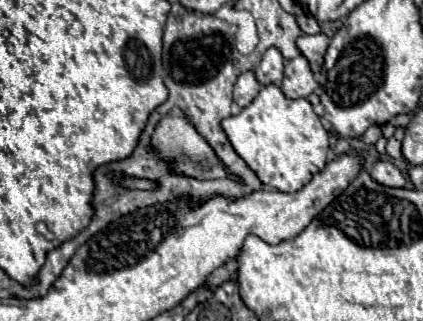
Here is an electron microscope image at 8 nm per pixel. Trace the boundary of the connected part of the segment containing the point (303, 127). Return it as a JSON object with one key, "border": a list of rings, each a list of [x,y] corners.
{"border":[[[276,85],[262,87],[260,95],[246,109],[222,121],[222,129],[234,151],[246,161],[264,187],[292,193],[302,189],[326,167],[330,135],[322,127],[320,117],[306,99],[286,99]]]}

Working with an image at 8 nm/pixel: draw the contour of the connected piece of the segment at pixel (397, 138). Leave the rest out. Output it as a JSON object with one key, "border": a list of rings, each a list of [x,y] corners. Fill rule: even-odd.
{"border":[[[398,127],[396,133],[388,139],[386,143],[386,153],[392,157],[392,159],[400,159],[402,157],[402,137],[404,137],[404,127]]]}

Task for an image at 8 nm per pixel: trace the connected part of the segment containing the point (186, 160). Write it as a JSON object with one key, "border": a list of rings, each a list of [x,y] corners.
{"border":[[[176,115],[176,117],[164,117],[154,135],[152,135],[152,147],[162,155],[162,159],[172,159],[174,161],[174,169],[188,175],[188,177],[196,177],[196,179],[218,179],[218,177],[228,177],[228,173],[224,171],[224,167],[218,163],[218,159],[214,157],[214,151],[210,149],[210,145],[204,141],[204,137],[188,123],[188,119],[184,115]]]}

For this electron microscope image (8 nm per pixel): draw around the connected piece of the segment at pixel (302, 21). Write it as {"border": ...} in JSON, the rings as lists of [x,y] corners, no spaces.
{"border":[[[300,15],[300,17],[298,17],[298,25],[300,25],[300,29],[302,29],[304,33],[308,33],[308,35],[316,35],[316,33],[320,33],[320,25],[318,25],[318,21],[316,21],[314,17]]]}

